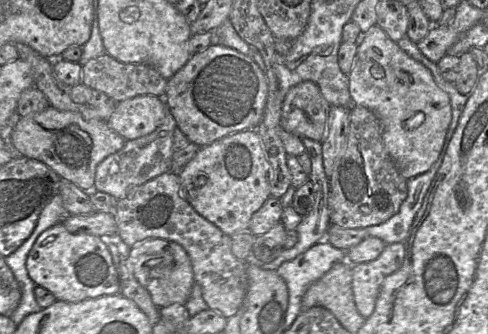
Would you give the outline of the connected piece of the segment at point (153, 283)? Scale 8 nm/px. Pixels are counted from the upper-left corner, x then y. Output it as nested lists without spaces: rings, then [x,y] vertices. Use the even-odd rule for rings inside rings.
[[[147,239],[131,247],[128,258],[129,269],[137,281],[147,289],[159,309],[175,303],[186,303],[195,280],[190,257],[180,244],[166,239]]]

